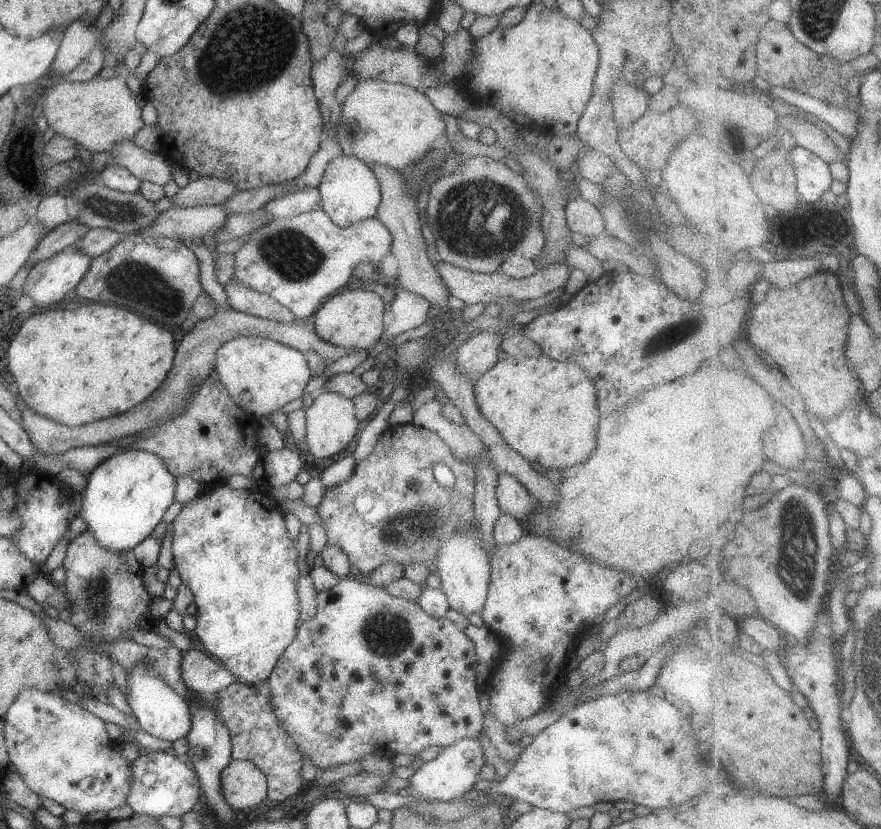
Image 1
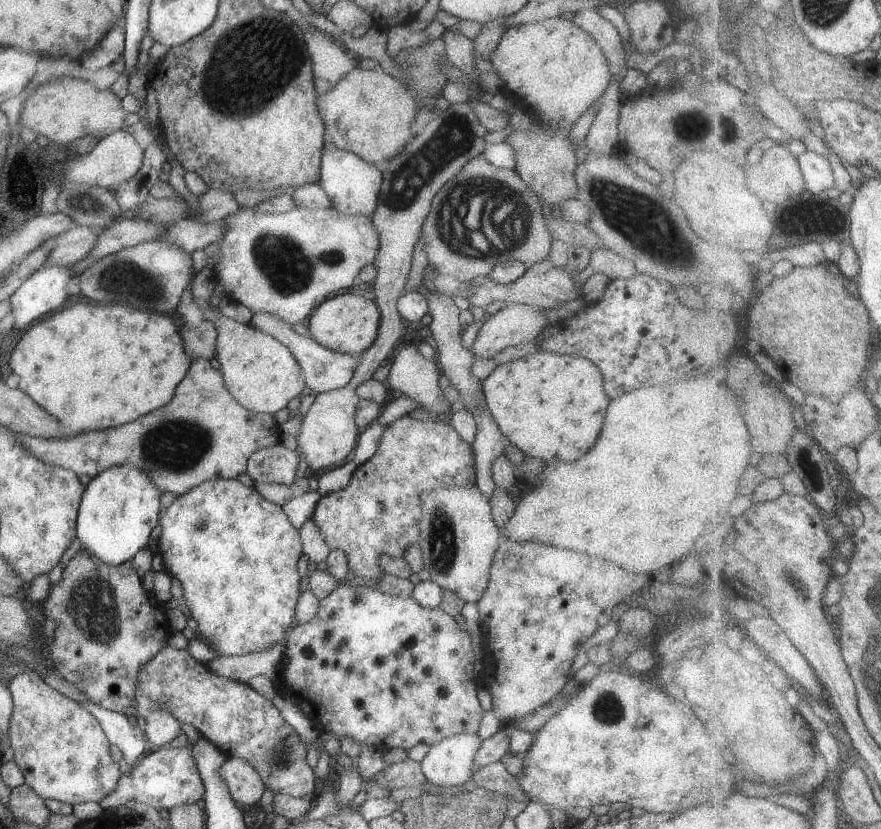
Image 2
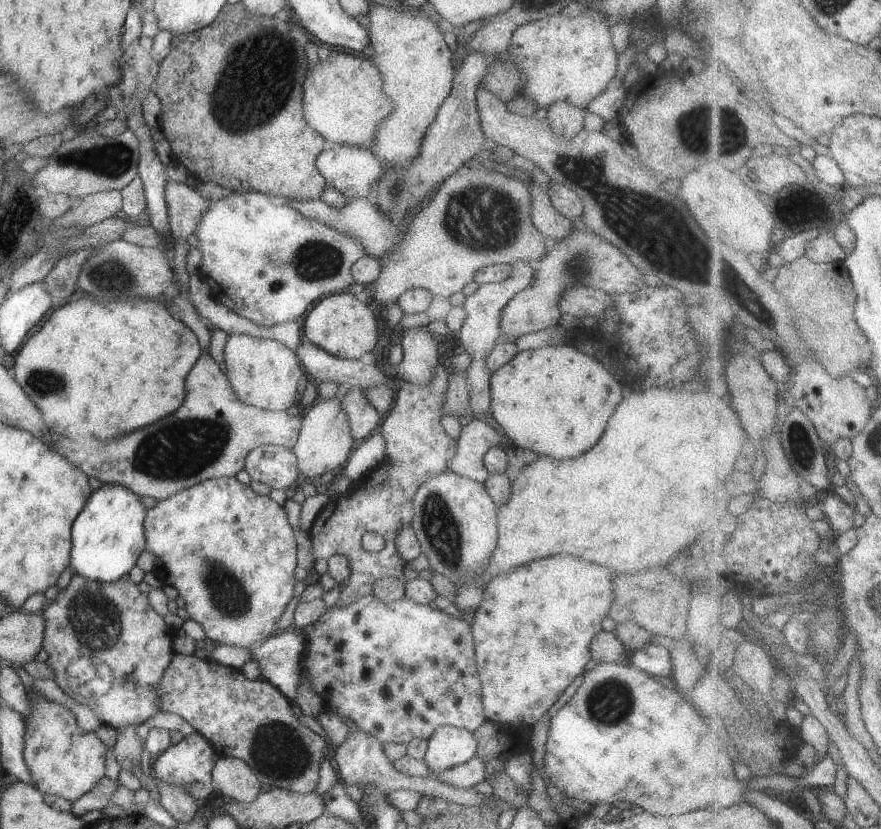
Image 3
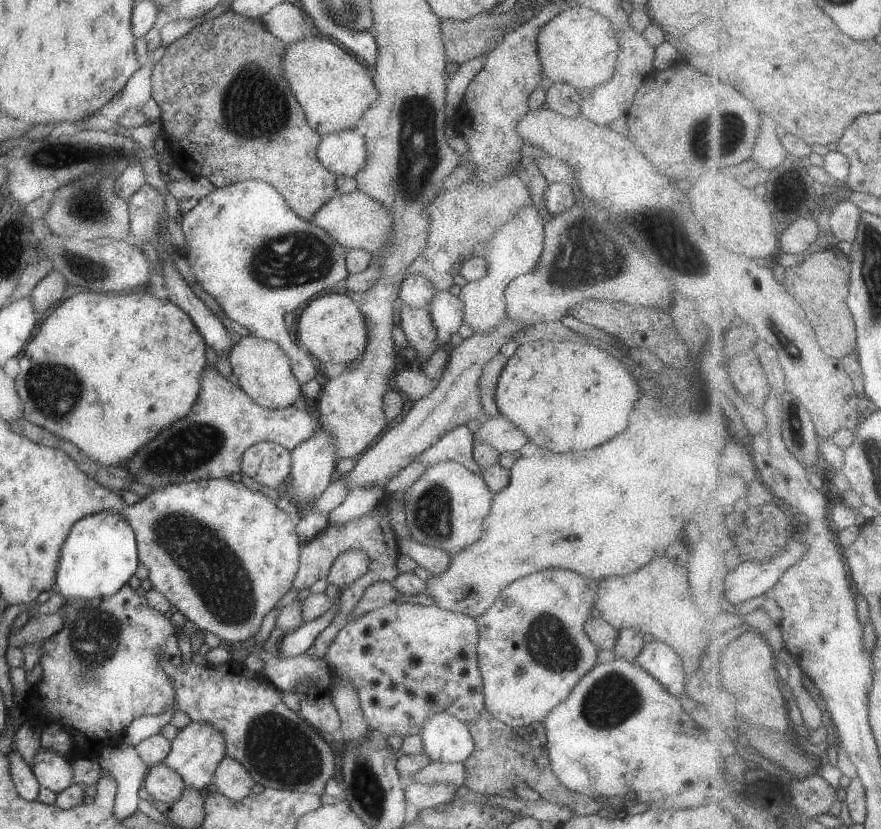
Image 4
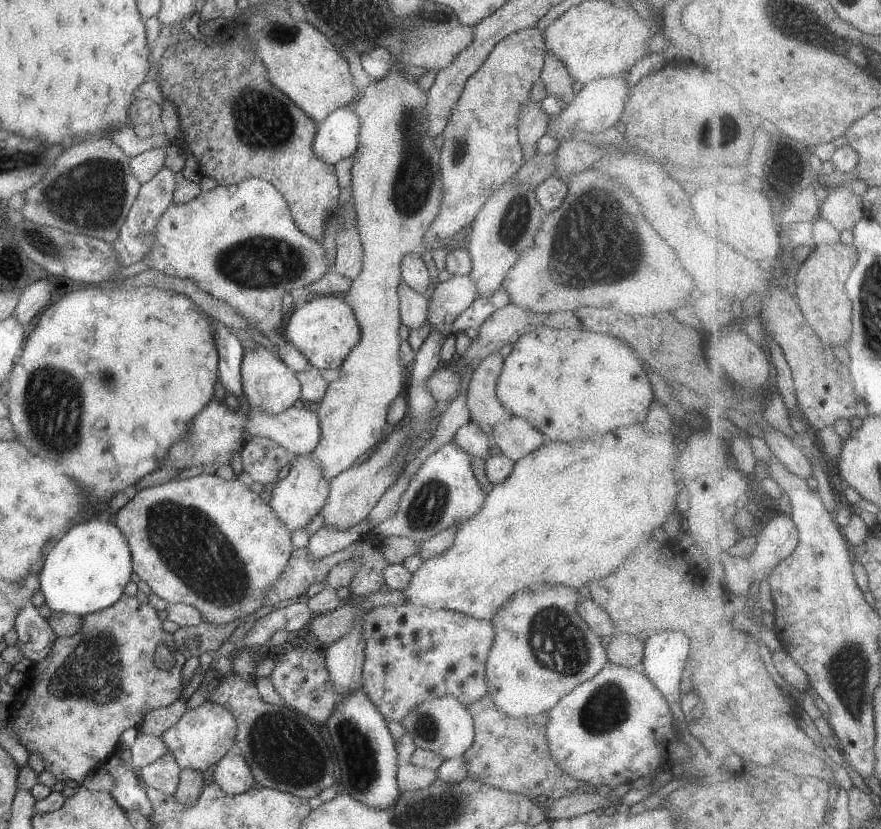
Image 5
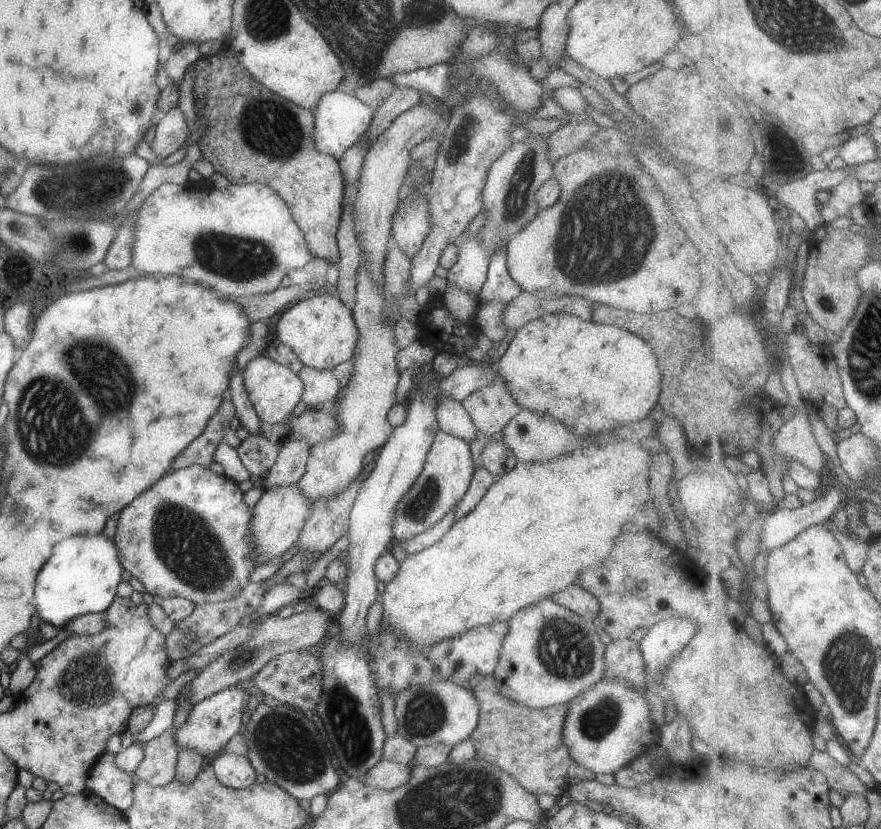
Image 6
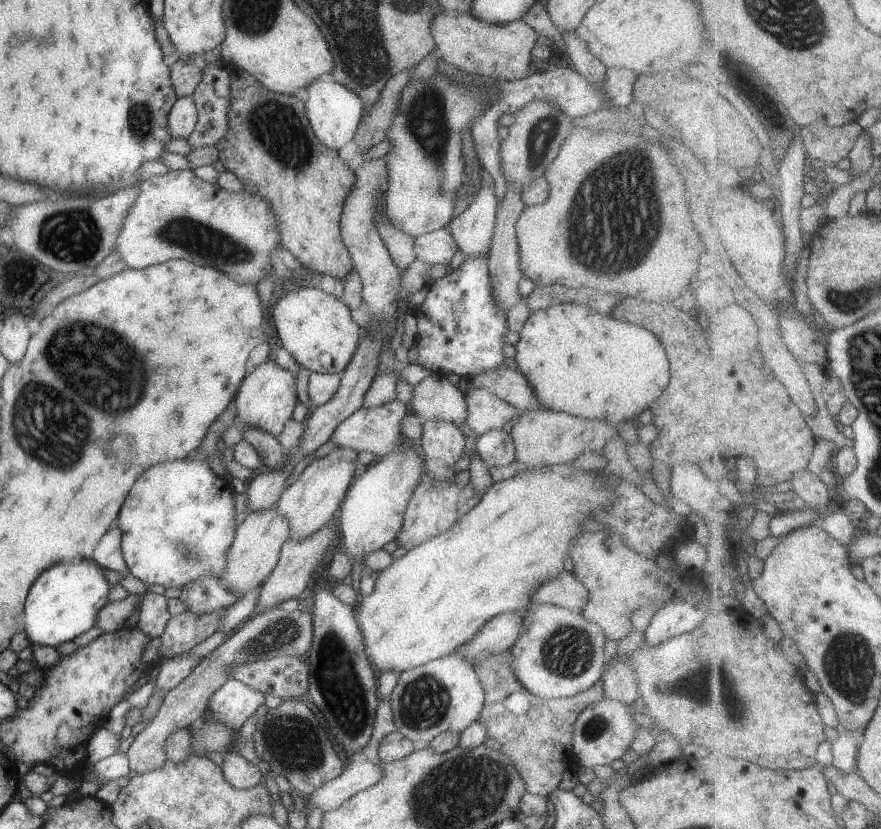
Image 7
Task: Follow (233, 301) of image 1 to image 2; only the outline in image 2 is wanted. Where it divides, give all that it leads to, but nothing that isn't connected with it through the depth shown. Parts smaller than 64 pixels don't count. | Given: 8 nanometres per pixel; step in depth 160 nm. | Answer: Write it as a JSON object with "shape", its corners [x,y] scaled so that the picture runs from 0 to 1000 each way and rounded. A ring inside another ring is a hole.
{"shape":[[[288,376],[284,382],[283,391],[300,402],[306,403],[331,425],[341,441],[341,448],[347,463],[346,468],[353,470],[355,475],[392,466],[394,460],[401,454],[406,431],[394,426],[380,425],[359,414],[353,405],[345,407],[335,402],[334,393],[323,388],[320,384],[303,378]]]}

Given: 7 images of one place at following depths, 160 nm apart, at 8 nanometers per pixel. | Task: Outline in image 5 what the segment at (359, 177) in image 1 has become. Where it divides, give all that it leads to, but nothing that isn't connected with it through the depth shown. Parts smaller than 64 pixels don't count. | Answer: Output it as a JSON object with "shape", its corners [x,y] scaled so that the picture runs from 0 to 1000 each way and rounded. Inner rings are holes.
{"shape":[[[396,128],[383,129],[360,150],[354,169],[355,186],[378,200],[398,189],[406,175],[407,153],[407,141]]]}

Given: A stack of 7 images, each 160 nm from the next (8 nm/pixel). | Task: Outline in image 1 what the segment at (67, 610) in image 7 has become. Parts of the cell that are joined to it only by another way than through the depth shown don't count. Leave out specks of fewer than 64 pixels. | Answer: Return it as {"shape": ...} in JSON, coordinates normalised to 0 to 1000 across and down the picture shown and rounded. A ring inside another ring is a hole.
{"shape":[[[156,542],[135,544],[102,567],[96,589],[90,593],[93,609],[89,621],[117,661],[150,662],[171,644],[185,618],[198,606],[198,589],[198,574],[178,549]]]}

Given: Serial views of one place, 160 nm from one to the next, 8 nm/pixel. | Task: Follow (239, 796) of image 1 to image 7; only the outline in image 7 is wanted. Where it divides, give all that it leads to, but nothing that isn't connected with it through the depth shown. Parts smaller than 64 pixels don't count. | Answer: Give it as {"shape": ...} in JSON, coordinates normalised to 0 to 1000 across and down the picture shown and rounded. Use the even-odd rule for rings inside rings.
{"shape":[[[258,905],[253,910],[254,920],[251,930],[255,942],[264,951],[280,953],[299,941],[293,926],[278,917],[276,912]]]}

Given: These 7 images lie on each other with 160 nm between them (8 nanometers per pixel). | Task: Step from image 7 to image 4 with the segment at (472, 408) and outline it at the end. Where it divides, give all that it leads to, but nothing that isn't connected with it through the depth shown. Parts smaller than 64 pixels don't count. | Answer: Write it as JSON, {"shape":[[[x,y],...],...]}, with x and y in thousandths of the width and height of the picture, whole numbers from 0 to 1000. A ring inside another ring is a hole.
{"shape":[[[562,427],[560,432],[551,437],[546,452],[544,454],[541,463],[544,485],[546,487],[546,495],[548,495],[548,499],[553,505],[569,501],[569,497],[564,495],[564,490],[562,489],[561,472],[566,451],[573,443],[575,434],[571,427]]]}

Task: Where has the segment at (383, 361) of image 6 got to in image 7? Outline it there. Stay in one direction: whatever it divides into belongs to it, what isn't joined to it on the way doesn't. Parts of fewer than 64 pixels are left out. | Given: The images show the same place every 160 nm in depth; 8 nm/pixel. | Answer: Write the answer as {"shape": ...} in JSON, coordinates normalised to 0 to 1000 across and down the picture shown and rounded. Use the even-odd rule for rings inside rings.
{"shape":[[[380,539],[367,552],[355,554],[353,560],[344,565],[344,569],[337,574],[333,584],[328,584],[319,593],[314,606],[312,606],[312,618],[326,627],[326,651],[344,651],[367,637],[380,626],[383,610],[389,603],[394,589],[400,584],[403,569],[403,552],[405,545],[398,540]]]}

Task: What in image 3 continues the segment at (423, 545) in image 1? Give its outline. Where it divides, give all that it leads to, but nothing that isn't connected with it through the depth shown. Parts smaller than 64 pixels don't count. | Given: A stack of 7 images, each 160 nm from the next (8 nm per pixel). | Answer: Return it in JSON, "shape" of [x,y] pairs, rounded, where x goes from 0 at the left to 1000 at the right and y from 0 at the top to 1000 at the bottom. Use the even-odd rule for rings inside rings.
{"shape":[[[495,441],[495,452],[489,457],[487,464],[470,464],[463,461],[452,461],[447,468],[447,486],[440,495],[440,499],[432,511],[432,524],[438,536],[435,555],[422,566],[415,567],[410,575],[401,579],[400,589],[390,597],[379,602],[372,602],[369,610],[360,619],[350,645],[355,662],[358,674],[371,676],[376,669],[389,669],[395,676],[398,695],[392,698],[386,708],[386,720],[380,730],[395,730],[405,720],[421,718],[425,700],[437,696],[456,697],[459,676],[449,665],[448,650],[457,636],[464,636],[468,626],[468,603],[471,592],[484,579],[496,574],[498,571],[510,569],[509,555],[518,546],[518,533],[505,524],[499,504],[502,501],[502,485],[504,484],[505,469],[509,464],[509,451],[502,441]],[[426,641],[436,651],[436,661],[429,666],[417,666],[410,660],[410,647],[414,642]]]}

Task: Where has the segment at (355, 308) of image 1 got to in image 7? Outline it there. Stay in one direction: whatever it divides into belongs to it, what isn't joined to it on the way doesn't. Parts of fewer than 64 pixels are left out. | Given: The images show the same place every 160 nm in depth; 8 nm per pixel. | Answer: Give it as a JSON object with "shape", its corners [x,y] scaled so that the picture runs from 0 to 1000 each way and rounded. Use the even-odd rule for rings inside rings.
{"shape":[[[356,346],[321,355],[308,376],[316,415],[342,444],[362,451],[387,450],[396,438],[411,404],[397,379],[385,359]]]}

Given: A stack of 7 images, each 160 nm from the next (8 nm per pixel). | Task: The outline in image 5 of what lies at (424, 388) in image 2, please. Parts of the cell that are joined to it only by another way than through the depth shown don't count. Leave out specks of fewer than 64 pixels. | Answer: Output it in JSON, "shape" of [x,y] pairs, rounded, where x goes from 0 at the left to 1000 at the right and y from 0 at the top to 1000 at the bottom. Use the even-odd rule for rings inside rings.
{"shape":[[[455,335],[451,346],[452,378],[454,390],[467,396],[478,396],[484,388],[486,378],[486,363],[481,357],[468,351]]]}

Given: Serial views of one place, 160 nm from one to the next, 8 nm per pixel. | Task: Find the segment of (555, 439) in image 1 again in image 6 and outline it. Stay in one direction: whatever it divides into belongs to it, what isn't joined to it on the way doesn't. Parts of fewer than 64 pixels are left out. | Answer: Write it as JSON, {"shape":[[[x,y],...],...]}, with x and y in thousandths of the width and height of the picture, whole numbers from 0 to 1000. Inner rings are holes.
{"shape":[[[616,379],[591,393],[573,427],[555,441],[571,454],[572,464],[591,493],[630,504],[655,525],[682,519],[692,522],[703,514],[732,505],[747,486],[748,454],[754,438],[743,432],[743,422],[728,410],[698,393],[659,388],[646,379]]]}

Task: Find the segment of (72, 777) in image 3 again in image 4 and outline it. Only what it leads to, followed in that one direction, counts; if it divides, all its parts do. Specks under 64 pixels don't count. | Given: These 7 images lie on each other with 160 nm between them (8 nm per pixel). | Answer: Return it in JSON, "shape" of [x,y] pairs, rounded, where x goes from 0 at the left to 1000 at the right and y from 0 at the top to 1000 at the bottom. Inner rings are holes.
{"shape":[[[45,902],[35,917],[34,929],[43,949],[53,951],[61,958],[82,947],[81,923],[76,914],[67,912],[65,907]]]}

